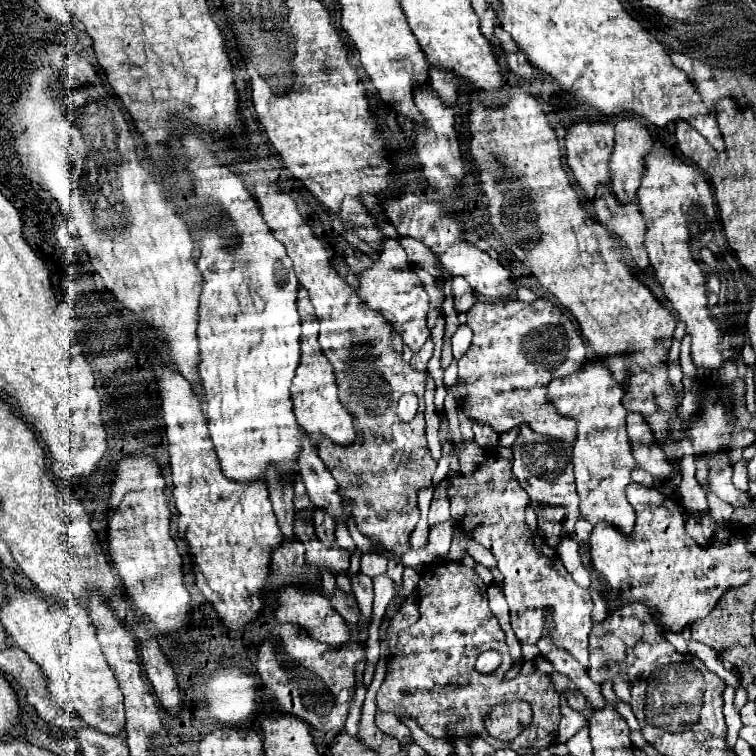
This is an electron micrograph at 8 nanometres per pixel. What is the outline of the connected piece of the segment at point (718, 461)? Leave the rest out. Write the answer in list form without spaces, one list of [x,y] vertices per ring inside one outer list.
[[[718,449],[708,451],[704,457],[710,465],[710,475],[706,477],[706,489],[716,493],[722,501],[730,503],[732,507],[754,507],[754,497],[748,491],[738,491],[732,483],[732,469],[730,469],[730,451]]]

